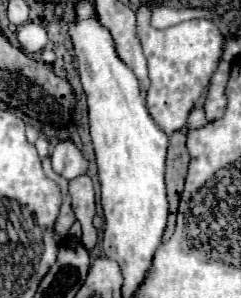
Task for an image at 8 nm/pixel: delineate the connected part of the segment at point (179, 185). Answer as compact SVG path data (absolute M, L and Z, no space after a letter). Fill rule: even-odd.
M178 130L170 136L170 146L166 156L166 190L168 190L168 202L172 214L176 214L178 210L178 200L184 188L188 162L190 156L186 148L186 130Z

